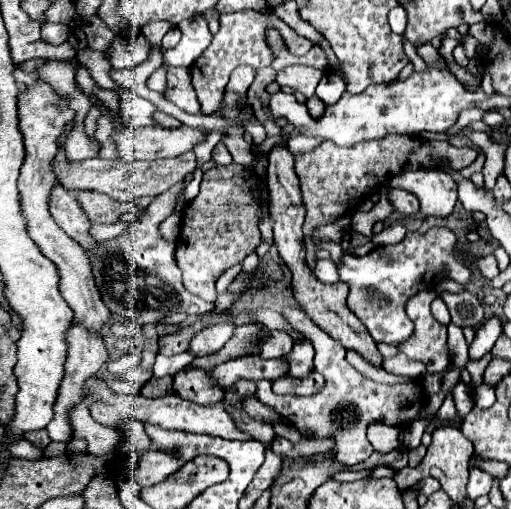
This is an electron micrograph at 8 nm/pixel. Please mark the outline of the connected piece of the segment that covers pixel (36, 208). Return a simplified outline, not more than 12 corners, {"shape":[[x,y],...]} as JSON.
{"shape":[[44,80],[18,94],[26,158],[20,208],[74,318],[110,320],[84,248],[56,228],[48,196],[58,136],[76,112]]}

